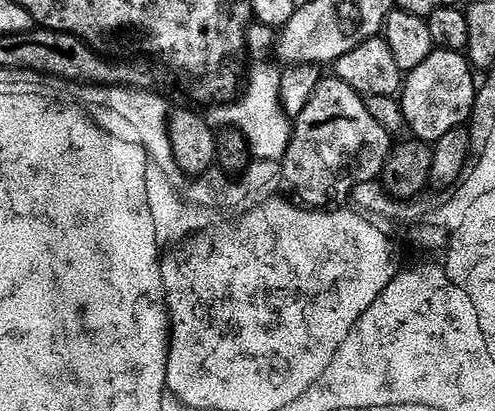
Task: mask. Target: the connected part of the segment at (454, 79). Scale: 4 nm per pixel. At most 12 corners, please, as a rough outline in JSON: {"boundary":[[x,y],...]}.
{"boundary":[[457,50],[404,77],[408,131],[436,142],[462,127],[479,84]]}

